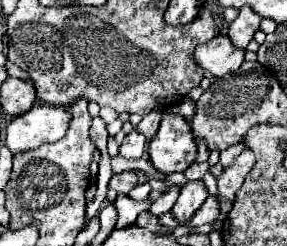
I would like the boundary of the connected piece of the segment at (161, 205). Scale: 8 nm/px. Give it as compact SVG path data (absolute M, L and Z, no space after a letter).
M172 187L172 189L168 189L164 195L160 195L160 197L152 203L150 211L152 211L154 215L158 215L158 217L164 215L164 213L168 213L168 211L172 209L172 205L176 203L178 193L180 193L180 187Z

